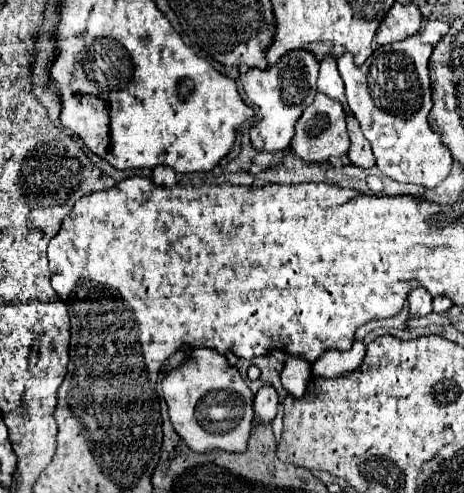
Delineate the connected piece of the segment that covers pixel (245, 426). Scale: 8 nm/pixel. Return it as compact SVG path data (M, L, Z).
M196 347L192 349L192 353L180 363L180 367L172 369L170 373L166 373L166 377L162 379L162 391L164 391L164 399L168 403L168 413L170 413L170 421L176 429L176 433L184 439L184 443L188 447L192 447L194 451L212 451L212 449L224 449L224 451L232 451L232 453L242 453L248 447L248 439L252 433L252 421L254 421L254 395L250 391L250 387L246 385L246 381L242 379L240 371L228 363L228 359L224 355L220 355L214 349L208 347Z

